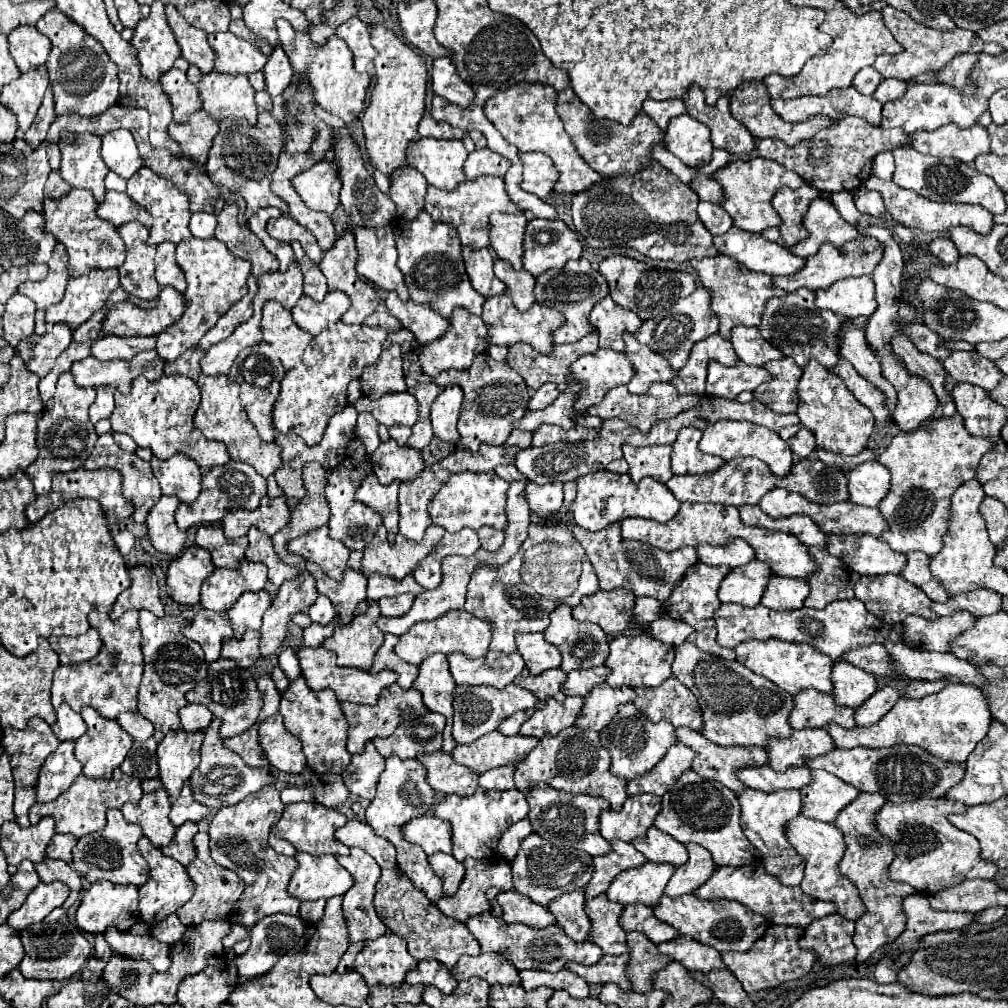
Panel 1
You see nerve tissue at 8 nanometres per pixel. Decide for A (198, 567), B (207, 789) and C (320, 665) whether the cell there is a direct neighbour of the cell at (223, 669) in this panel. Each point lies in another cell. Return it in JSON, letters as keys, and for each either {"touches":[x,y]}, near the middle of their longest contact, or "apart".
{"A":"apart","B":{"touches":[220,726]},"C":"apart"}

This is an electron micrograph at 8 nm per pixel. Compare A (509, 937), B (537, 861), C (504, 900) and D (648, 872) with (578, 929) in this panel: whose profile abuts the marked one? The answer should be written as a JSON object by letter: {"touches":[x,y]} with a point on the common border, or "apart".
{"A":{"touches":[568,935]},"B":{"touches":[566,893]},"C":{"touches":[552,914]},"D":"apart"}

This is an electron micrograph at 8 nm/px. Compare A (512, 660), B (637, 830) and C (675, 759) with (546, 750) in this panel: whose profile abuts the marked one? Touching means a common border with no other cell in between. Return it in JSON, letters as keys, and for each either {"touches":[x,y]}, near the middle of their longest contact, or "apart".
{"A":"apart","B":{"touches":[622,807]},"C":{"touches":[626,788]}}

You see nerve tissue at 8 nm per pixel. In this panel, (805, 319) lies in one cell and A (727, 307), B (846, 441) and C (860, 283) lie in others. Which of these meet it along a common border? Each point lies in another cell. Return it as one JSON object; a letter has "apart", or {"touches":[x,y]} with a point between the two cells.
{"A":{"touches":[766,305]},"B":{"touches":[819,363]},"C":{"touches":[823,308]}}

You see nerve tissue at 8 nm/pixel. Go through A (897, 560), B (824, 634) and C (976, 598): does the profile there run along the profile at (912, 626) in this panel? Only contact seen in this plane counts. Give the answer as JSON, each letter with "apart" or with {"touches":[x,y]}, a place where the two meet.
{"A":"apart","B":{"touches":[905,634]},"C":{"touches":[960,610]}}

